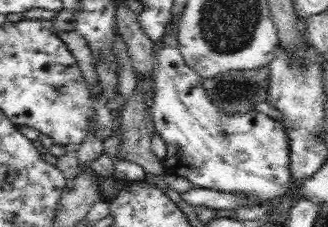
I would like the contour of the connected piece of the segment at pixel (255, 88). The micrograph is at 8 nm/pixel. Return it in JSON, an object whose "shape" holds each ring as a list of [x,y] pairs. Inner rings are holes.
{"shape":[[[269,66],[258,69],[230,70],[203,78],[206,98],[224,114],[252,112],[256,105],[269,101]]]}

